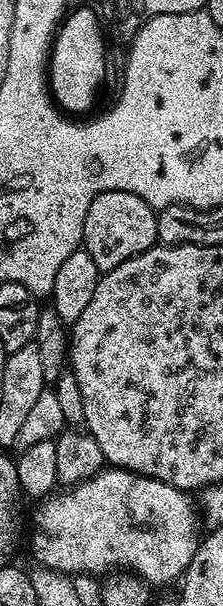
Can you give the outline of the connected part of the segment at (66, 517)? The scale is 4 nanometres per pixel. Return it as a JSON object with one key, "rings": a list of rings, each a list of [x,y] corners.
{"rings":[[[108,465],[86,481],[62,491],[37,502],[36,512],[32,515],[32,555],[39,566],[49,567],[51,571],[60,571],[73,577],[135,573],[145,583],[156,588],[163,583],[175,584],[200,546],[202,527],[198,522],[198,507],[193,496],[168,483],[151,479],[149,475],[139,475]]]}

